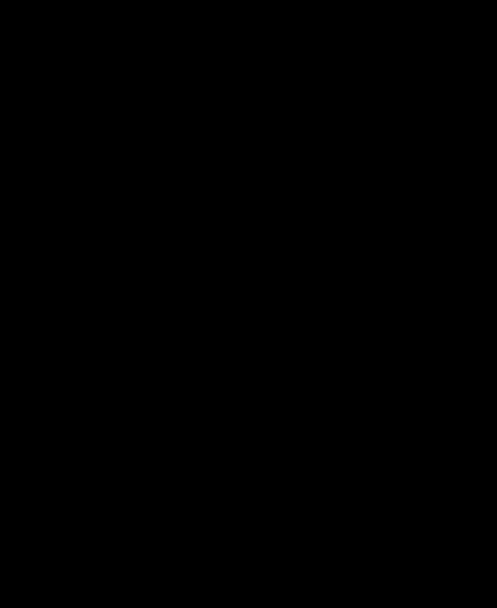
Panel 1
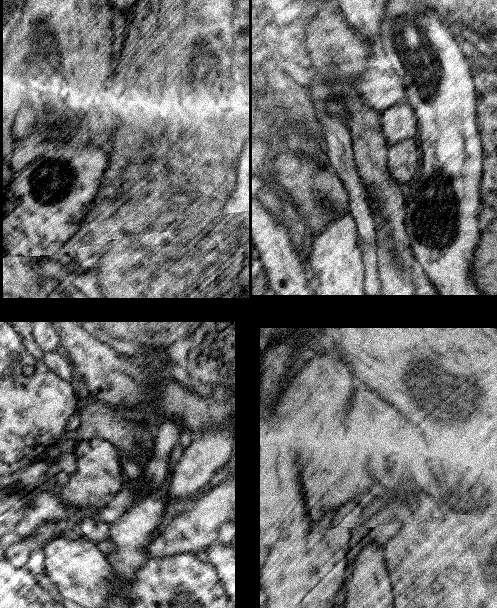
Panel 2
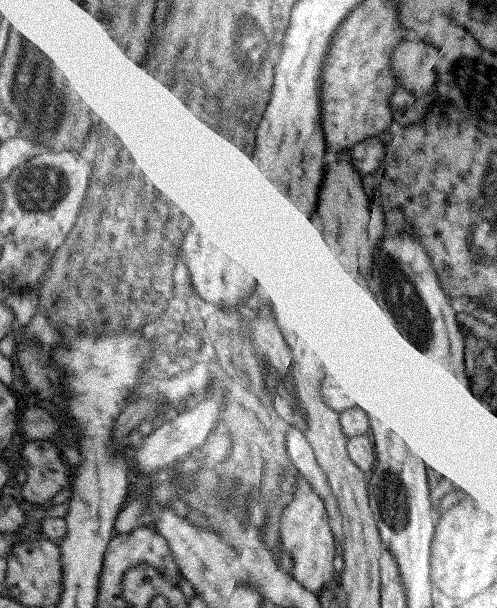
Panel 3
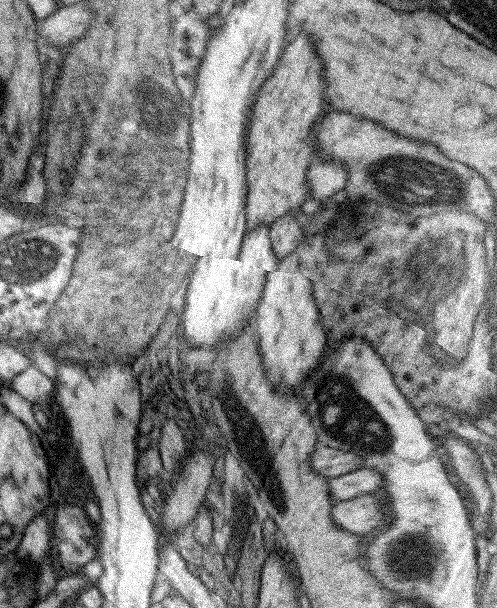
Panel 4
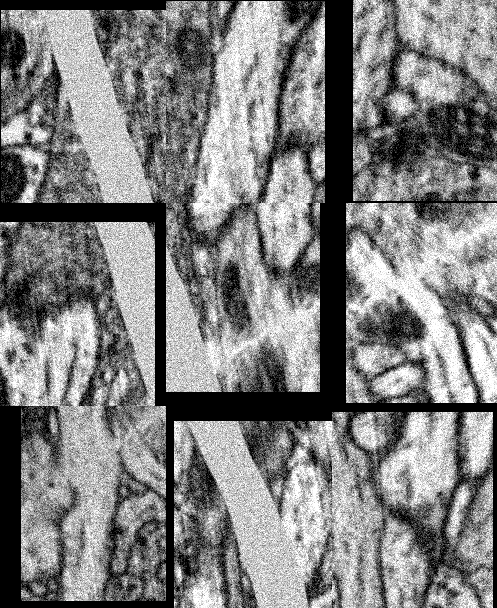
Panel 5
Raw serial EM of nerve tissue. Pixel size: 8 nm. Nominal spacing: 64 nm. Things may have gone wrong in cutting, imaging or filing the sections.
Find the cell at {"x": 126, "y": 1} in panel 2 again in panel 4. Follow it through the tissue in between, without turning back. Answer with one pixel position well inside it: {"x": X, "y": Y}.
{"x": 71, "y": 22}

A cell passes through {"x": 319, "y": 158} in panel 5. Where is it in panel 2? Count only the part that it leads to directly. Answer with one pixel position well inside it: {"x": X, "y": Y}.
{"x": 349, "y": 520}

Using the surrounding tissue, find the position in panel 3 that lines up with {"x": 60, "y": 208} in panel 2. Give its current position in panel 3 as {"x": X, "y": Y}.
{"x": 50, "y": 217}

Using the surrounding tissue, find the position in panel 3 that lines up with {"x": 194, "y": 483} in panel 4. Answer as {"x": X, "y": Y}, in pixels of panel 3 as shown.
{"x": 201, "y": 415}

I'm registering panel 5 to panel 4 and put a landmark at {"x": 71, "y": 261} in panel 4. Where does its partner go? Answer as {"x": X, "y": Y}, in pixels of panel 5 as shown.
{"x": 36, "y": 190}

